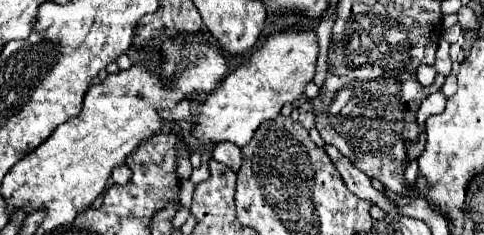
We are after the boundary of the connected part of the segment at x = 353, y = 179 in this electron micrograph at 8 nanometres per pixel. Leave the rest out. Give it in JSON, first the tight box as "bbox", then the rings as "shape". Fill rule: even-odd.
{"bbox":[325,144,399,218],"shape":[[[325,144],[325,152],[329,154],[329,158],[333,160],[333,164],[337,166],[337,170],[339,170],[339,174],[343,176],[343,180],[345,180],[345,184],[347,184],[347,188],[353,192],[353,194],[357,194],[359,198],[365,198],[365,200],[371,200],[373,204],[377,204],[379,208],[383,208],[391,218],[397,218],[399,214],[397,214],[397,210],[395,210],[395,206],[385,198],[385,196],[381,196],[373,186],[371,186],[371,180],[369,180],[369,176],[367,174],[363,174],[359,168],[355,168],[353,166],[353,162],[349,162],[337,148],[333,148],[333,146],[329,146],[329,144]]]}

